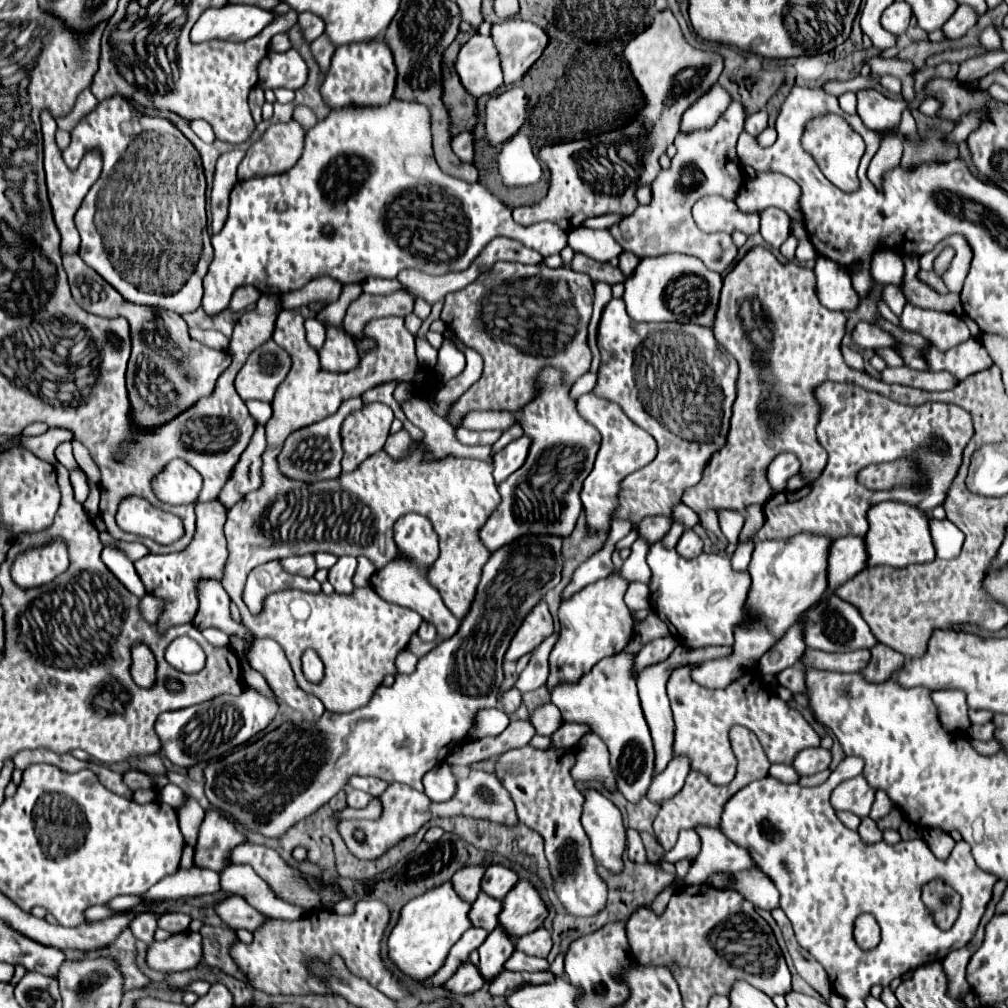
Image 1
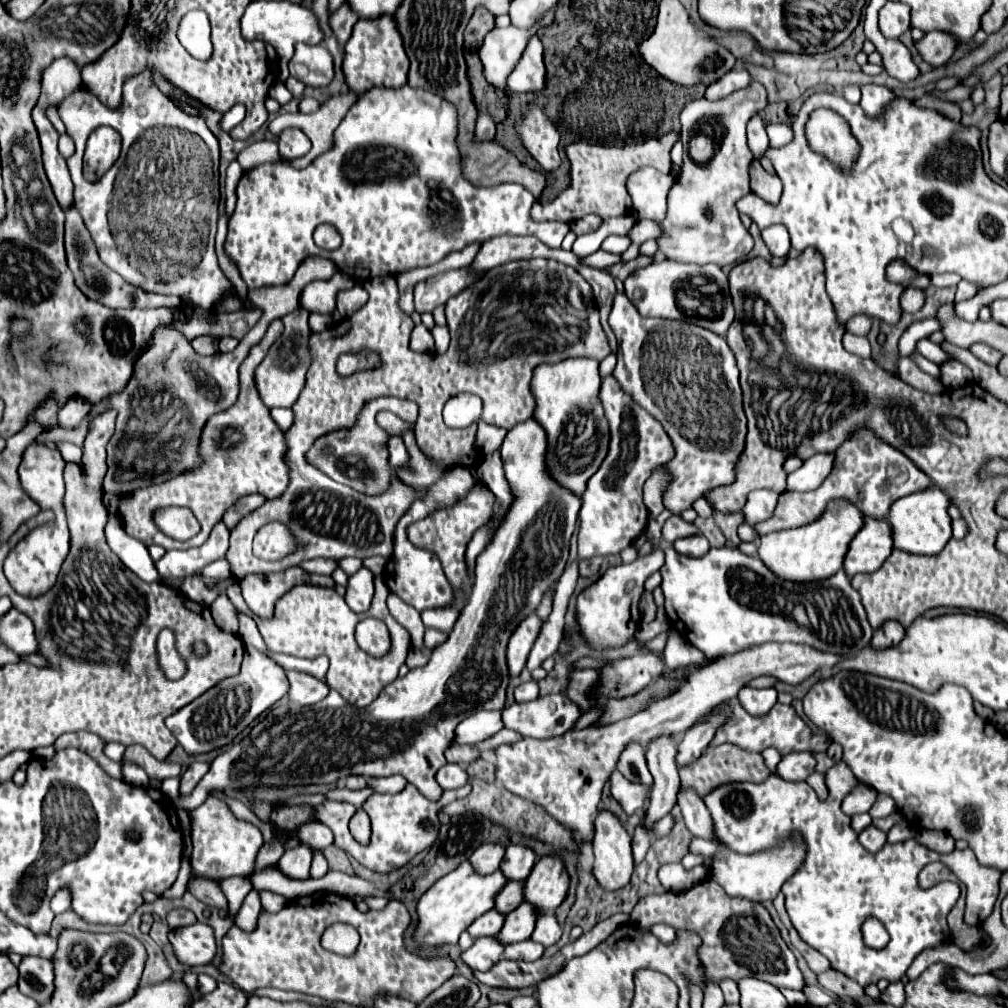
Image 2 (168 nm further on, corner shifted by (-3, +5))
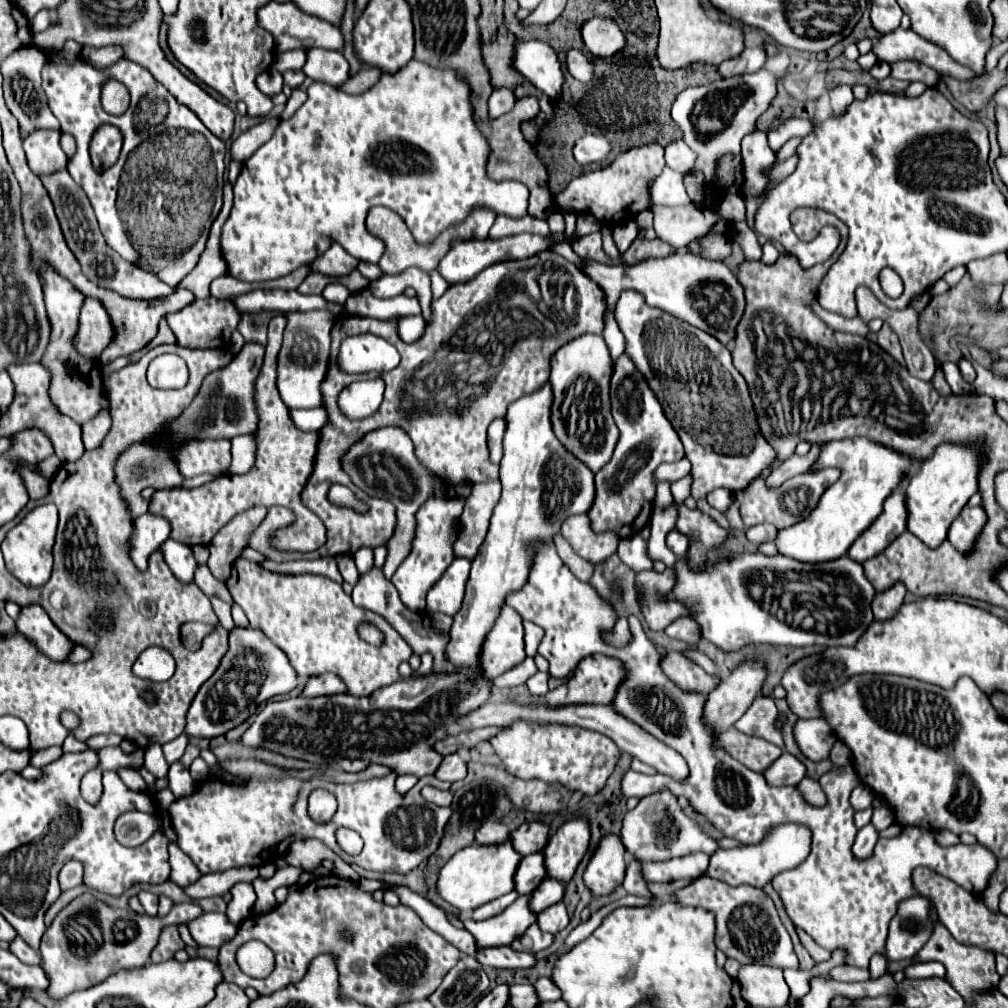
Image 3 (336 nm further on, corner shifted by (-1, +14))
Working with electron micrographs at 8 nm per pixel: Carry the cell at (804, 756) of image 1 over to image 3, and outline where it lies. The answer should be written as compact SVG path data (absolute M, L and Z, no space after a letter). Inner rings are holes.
M783 751L783 755L763 771L763 777L771 787L797 785L805 777L805 765L787 751Z

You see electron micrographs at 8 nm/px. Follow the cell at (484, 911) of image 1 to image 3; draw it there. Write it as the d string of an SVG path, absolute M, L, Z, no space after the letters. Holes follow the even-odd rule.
M537 851L535 855L527 855L515 875L515 891L521 895L533 893L537 889L537 885L547 877L545 873L545 855L543 851Z

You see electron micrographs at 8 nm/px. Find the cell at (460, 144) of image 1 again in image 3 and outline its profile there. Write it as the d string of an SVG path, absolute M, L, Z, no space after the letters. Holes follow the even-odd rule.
M501 87L501 89L495 89L493 95L489 97L489 113L491 117L501 117L505 113L509 113L517 103L517 97L513 93L513 89L507 89L507 87Z

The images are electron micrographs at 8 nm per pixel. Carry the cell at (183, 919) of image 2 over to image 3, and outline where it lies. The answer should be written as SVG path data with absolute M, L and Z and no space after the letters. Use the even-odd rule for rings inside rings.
M89 891L83 893L55 915L53 923L47 927L41 939L43 969L47 969L47 977L51 977L51 985L47 991L51 993L51 997L65 997L67 993L87 989L89 985L105 981L111 973L119 969L133 969L149 963L149 955L155 949L163 927L175 923L189 923L197 919L201 913L203 909L197 903L179 903L173 905L169 915L165 917L159 915L149 917L145 913L139 915L131 909L109 907L107 903L95 899ZM95 919L97 919L97 929L95 929ZM81 923L85 929L93 931L91 941L87 941L81 935L79 929Z

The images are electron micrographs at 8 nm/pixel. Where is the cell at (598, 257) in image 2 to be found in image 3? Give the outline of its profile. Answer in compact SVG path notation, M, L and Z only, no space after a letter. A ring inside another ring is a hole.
M623 221L623 223L615 225L615 229L613 229L613 239L615 239L615 243L617 243L619 253L625 253L625 251L629 249L629 245L637 239L637 235L639 235L639 227L637 227L635 221L627 221L627 223Z

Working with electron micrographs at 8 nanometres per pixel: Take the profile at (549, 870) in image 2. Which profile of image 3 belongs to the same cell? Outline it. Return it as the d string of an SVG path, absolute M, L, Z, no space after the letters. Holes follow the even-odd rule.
M573 817L565 821L549 839L545 853L545 865L549 877L569 881L585 857L591 841L591 821L587 817Z

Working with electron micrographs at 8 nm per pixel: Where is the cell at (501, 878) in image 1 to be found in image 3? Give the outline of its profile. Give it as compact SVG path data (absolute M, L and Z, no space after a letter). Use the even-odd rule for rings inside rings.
M529 821L529 823L523 823L511 835L511 841L513 841L515 849L521 855L531 855L531 853L541 851L547 845L549 833L551 833L551 827L547 823L543 823L543 821Z

